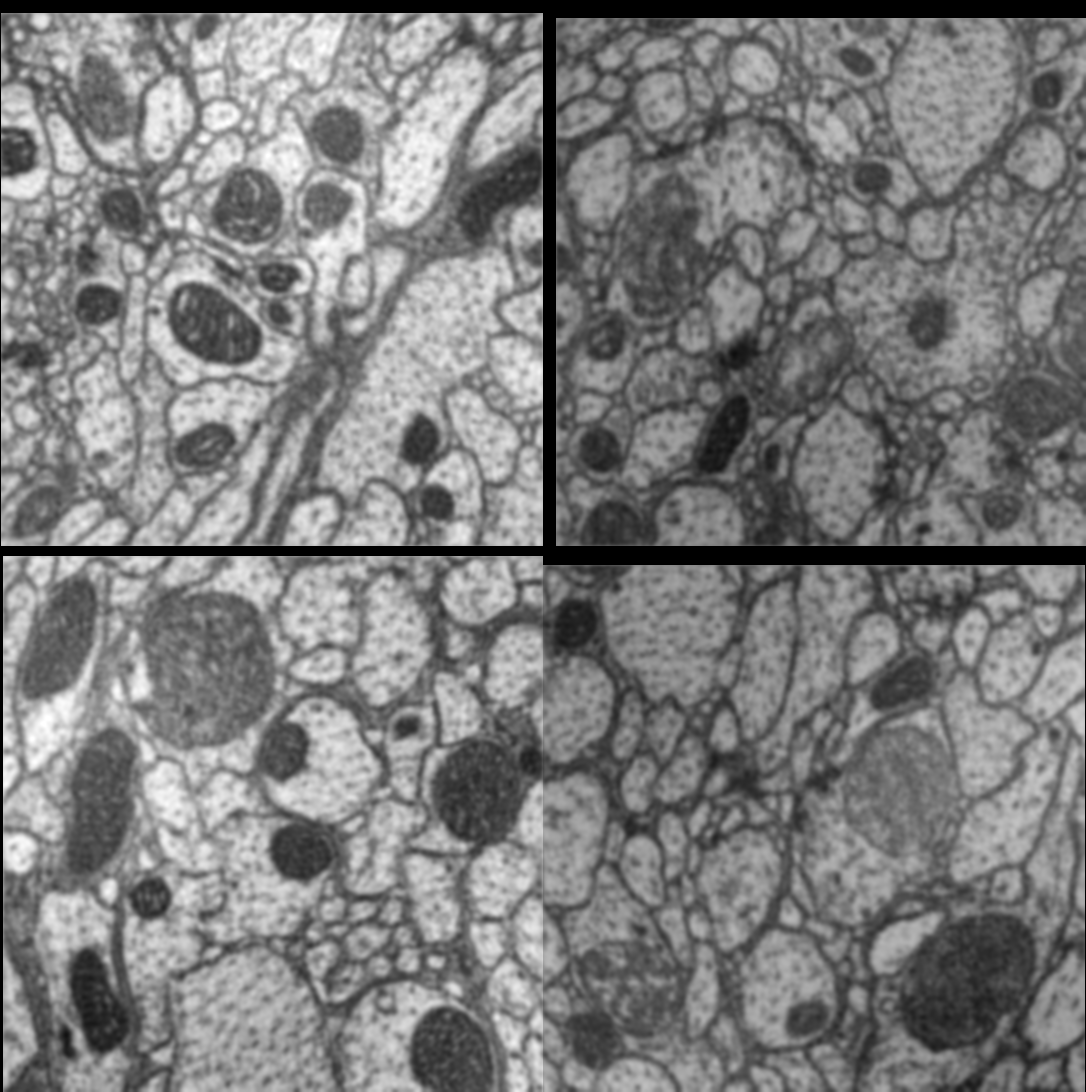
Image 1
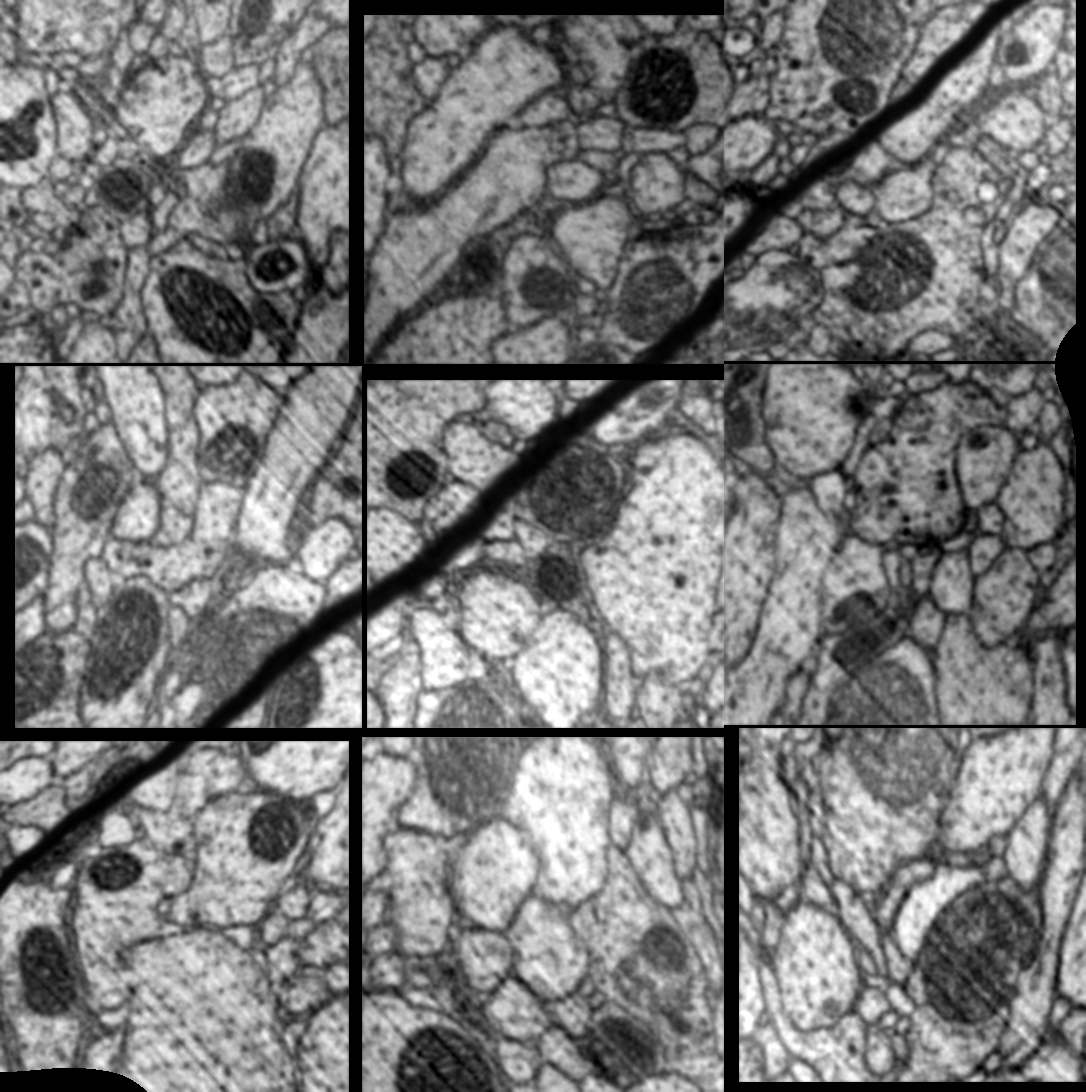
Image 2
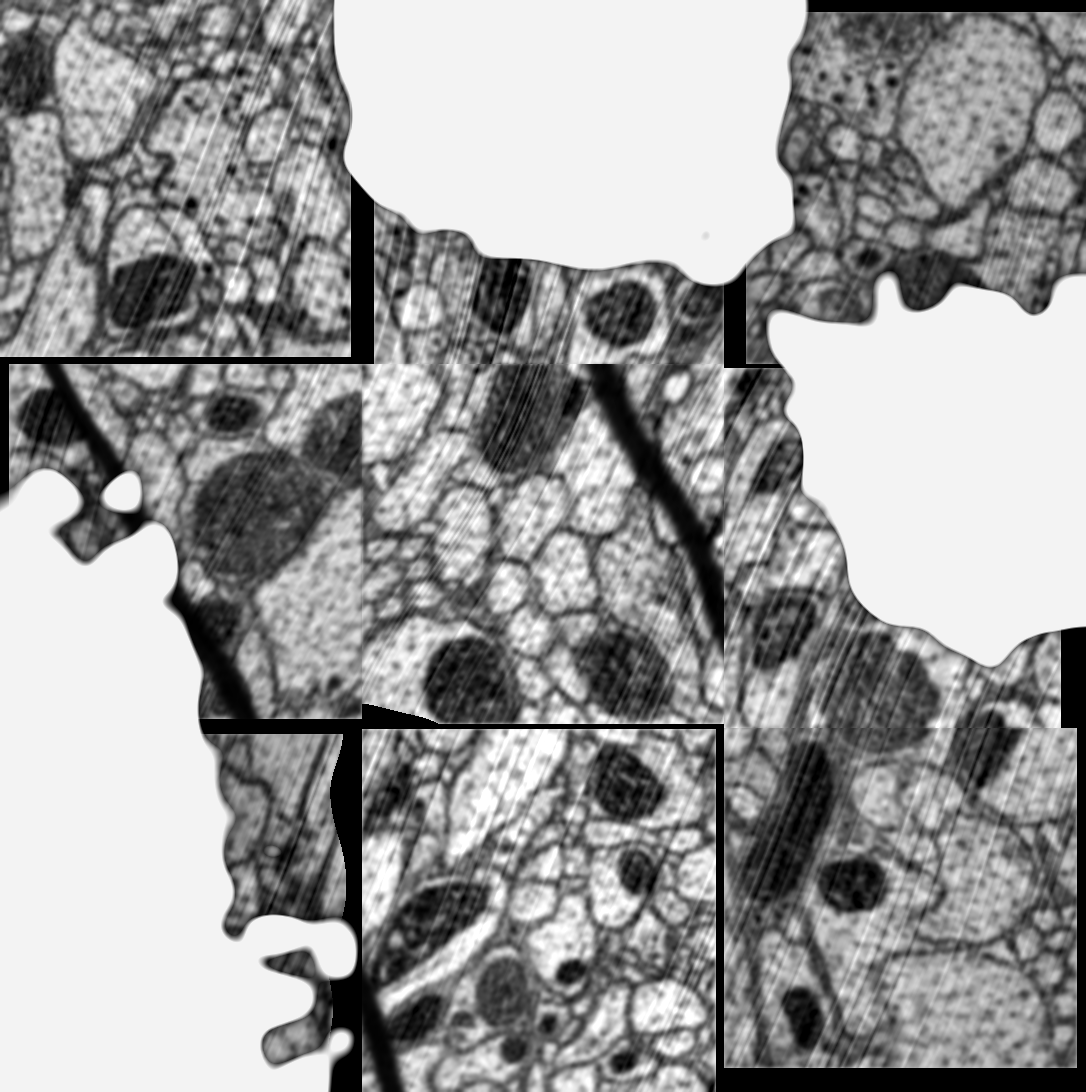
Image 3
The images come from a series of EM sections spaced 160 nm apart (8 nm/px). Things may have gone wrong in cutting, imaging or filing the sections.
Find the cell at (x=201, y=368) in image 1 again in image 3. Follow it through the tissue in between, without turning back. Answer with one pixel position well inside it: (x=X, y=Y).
(x=611, y=314)

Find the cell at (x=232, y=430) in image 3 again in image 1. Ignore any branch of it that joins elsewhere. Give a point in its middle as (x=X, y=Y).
(x=599, y=450)

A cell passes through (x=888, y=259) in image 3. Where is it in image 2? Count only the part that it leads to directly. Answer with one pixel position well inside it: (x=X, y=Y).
(x=825, y=223)

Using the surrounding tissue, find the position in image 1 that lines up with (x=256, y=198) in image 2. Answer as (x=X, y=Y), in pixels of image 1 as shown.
(x=265, y=216)

